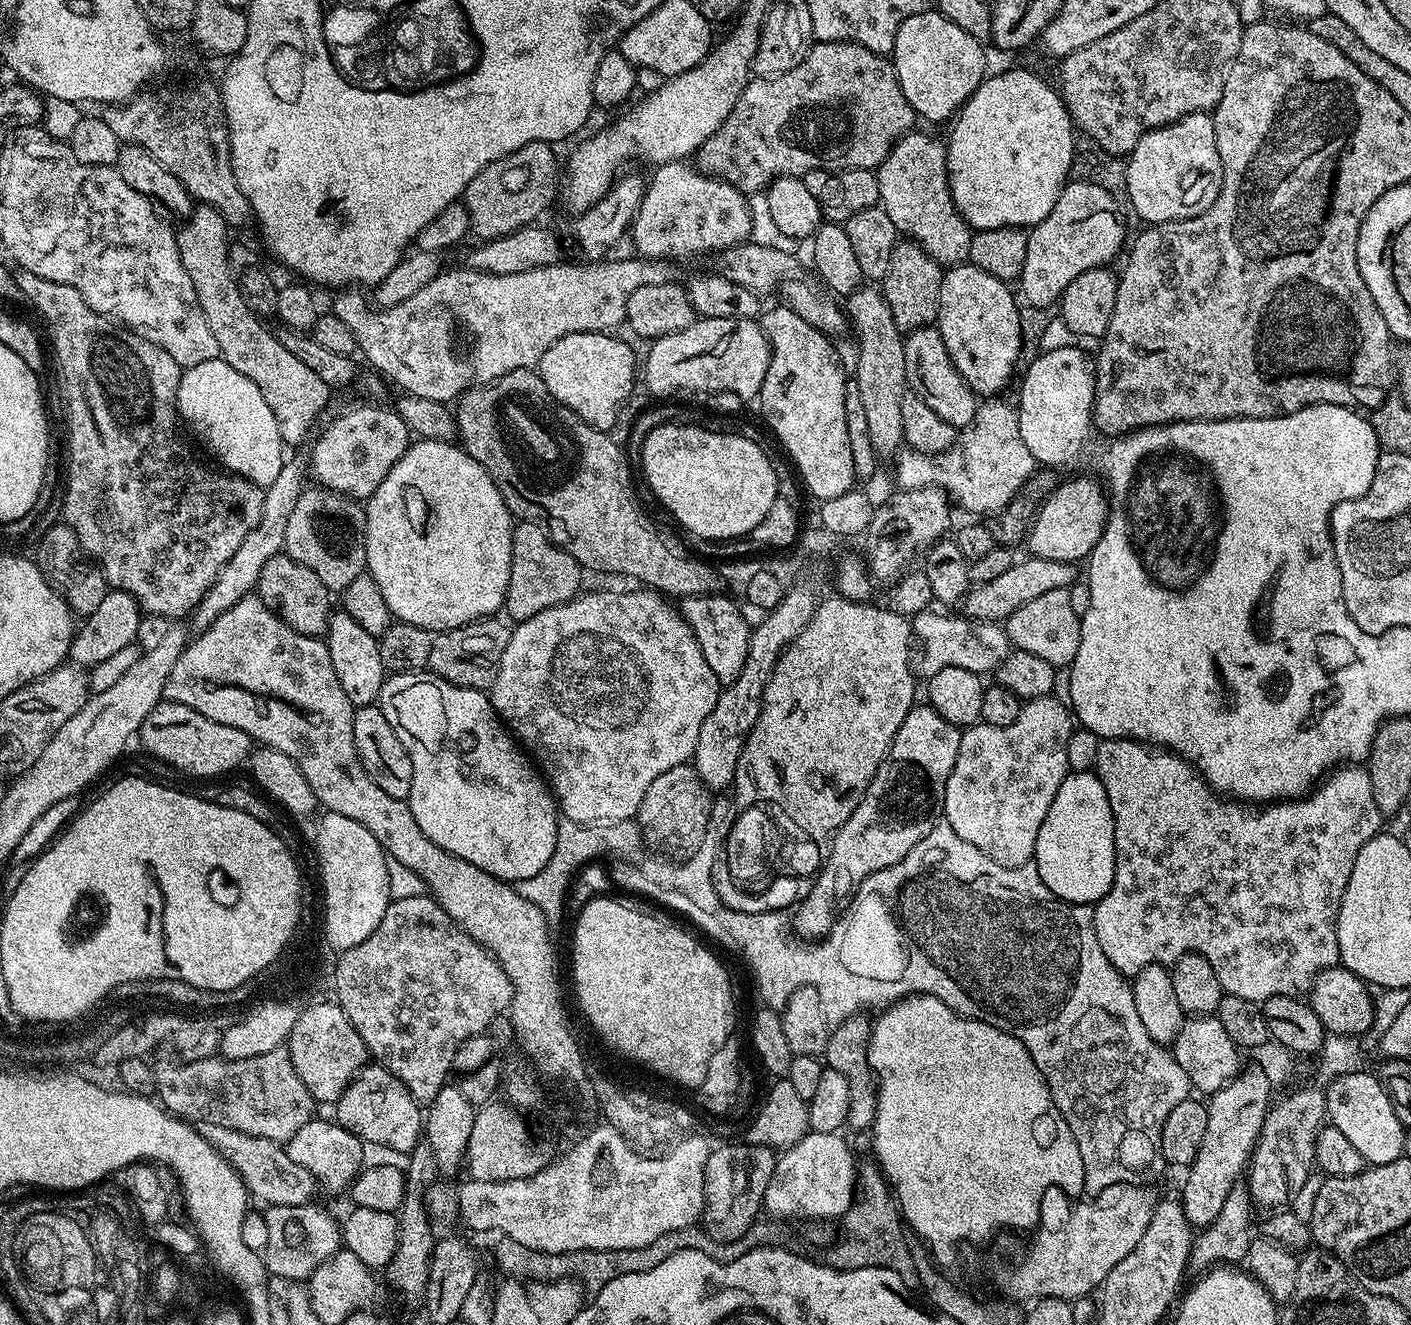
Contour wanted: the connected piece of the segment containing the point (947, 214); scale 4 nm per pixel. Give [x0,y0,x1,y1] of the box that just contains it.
[875,130,973,266]

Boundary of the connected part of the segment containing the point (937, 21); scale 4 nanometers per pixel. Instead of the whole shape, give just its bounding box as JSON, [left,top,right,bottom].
[890,10,986,121]

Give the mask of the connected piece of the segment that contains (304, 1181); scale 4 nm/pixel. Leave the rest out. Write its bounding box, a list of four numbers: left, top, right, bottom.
[198,1124,318,1206]

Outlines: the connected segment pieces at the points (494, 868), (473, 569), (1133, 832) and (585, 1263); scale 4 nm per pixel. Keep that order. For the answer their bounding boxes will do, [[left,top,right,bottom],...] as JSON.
[[378,670,558,882],[362,439,514,634],[1092,739,1382,1002],[496,1230,692,1290]]

